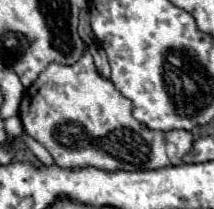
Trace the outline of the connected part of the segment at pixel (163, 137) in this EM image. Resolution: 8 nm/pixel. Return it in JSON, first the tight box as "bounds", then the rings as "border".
{"bounds":[19,48,193,170],"border":[[[87,48],[75,64],[49,64],[39,74],[35,84],[25,90],[19,108],[19,118],[23,122],[25,132],[37,142],[41,142],[53,156],[55,164],[63,168],[95,166],[101,170],[155,170],[181,164],[181,158],[191,150],[193,144],[193,136],[187,130],[151,130],[139,120],[135,120],[131,112],[131,102],[115,88],[109,78],[103,78],[97,72],[93,56]]]}

